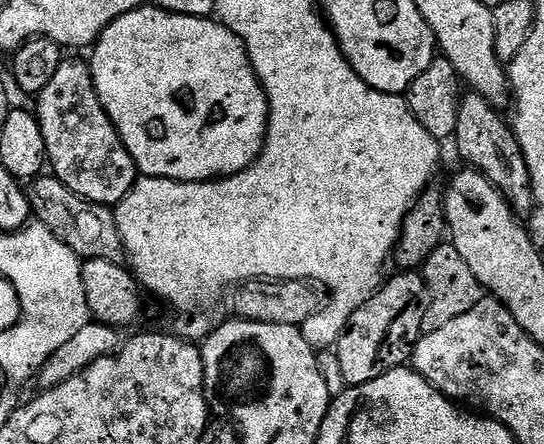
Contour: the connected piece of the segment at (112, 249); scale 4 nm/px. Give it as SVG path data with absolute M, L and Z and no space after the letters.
M52 176L32 179L27 193L33 209L32 217L40 225L46 226L56 238L63 240L63 244L67 244L67 248L71 248L71 252L75 252L78 258L106 258L118 264L126 261L125 245L117 227L117 215L110 207L89 202Z

